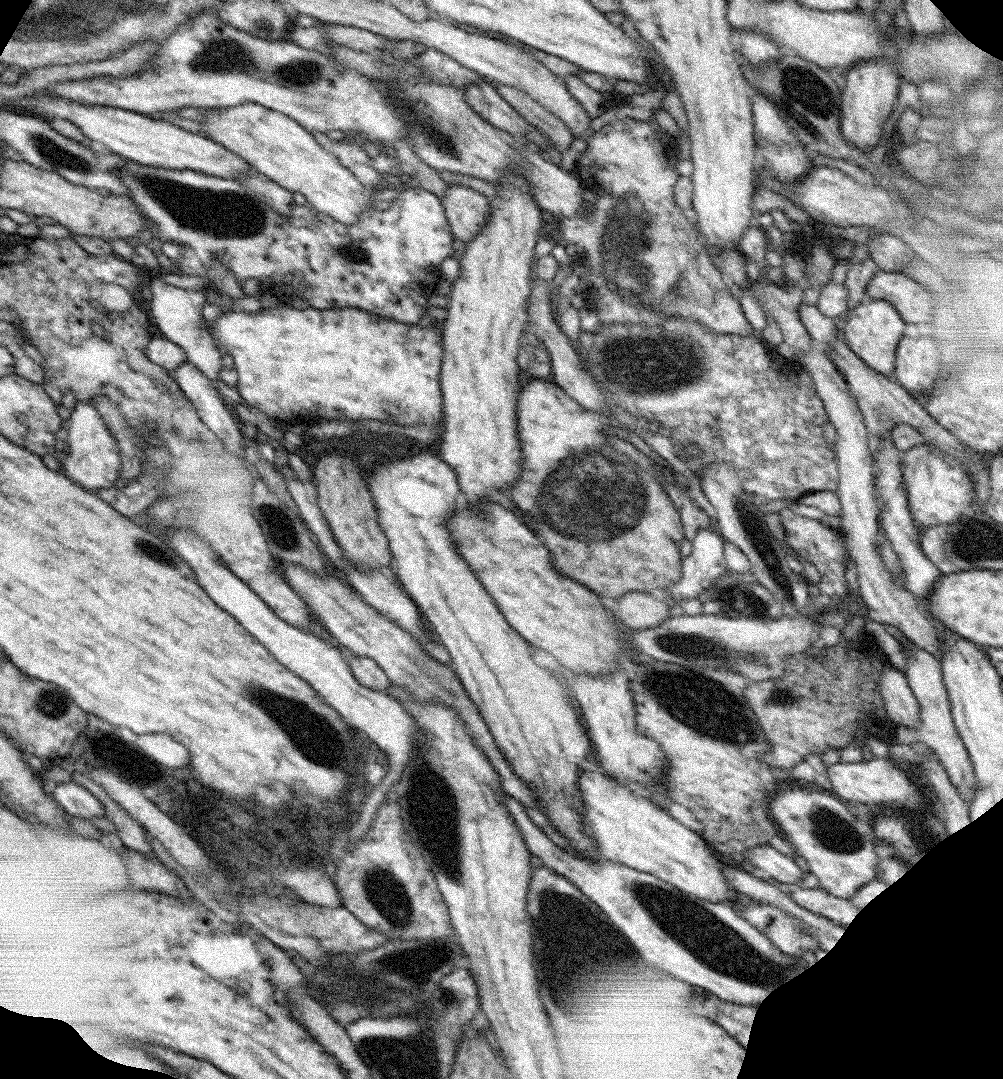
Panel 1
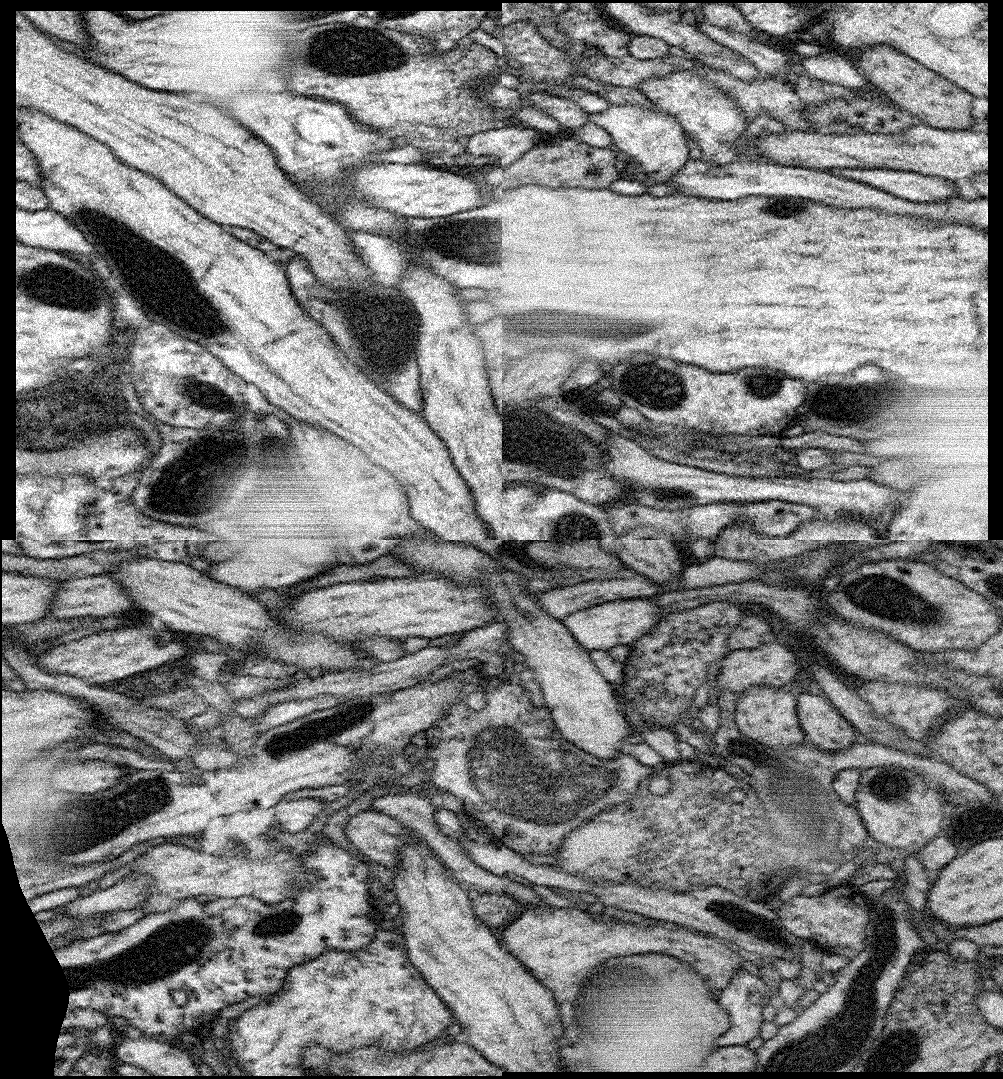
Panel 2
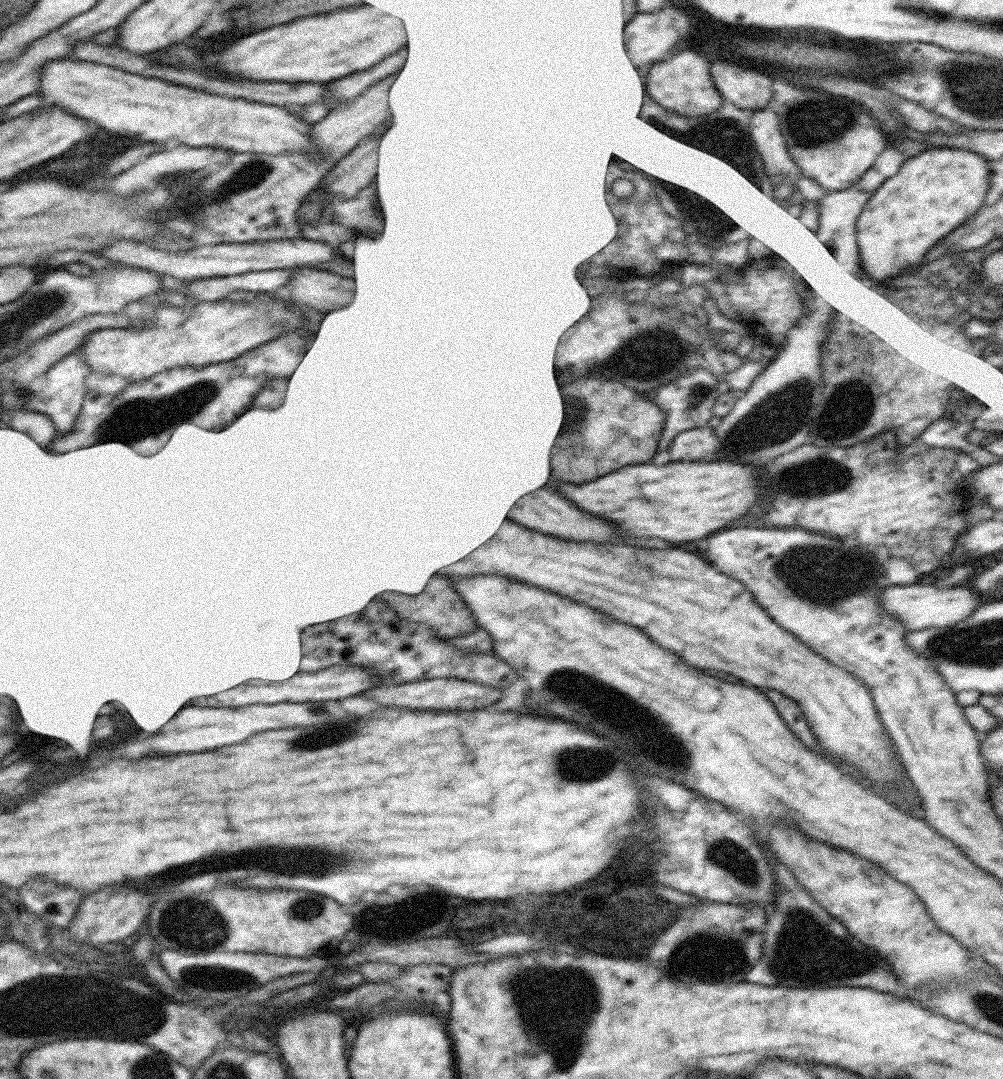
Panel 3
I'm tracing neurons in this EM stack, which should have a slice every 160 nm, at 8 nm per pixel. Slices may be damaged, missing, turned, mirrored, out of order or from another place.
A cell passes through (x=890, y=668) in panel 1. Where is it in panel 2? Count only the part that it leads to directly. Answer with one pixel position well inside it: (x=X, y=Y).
(x=1001, y=1011)

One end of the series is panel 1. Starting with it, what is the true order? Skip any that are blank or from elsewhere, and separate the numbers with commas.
1, 2, 3

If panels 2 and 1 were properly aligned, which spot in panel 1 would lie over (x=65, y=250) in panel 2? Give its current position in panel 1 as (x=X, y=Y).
(x=370, y=727)

